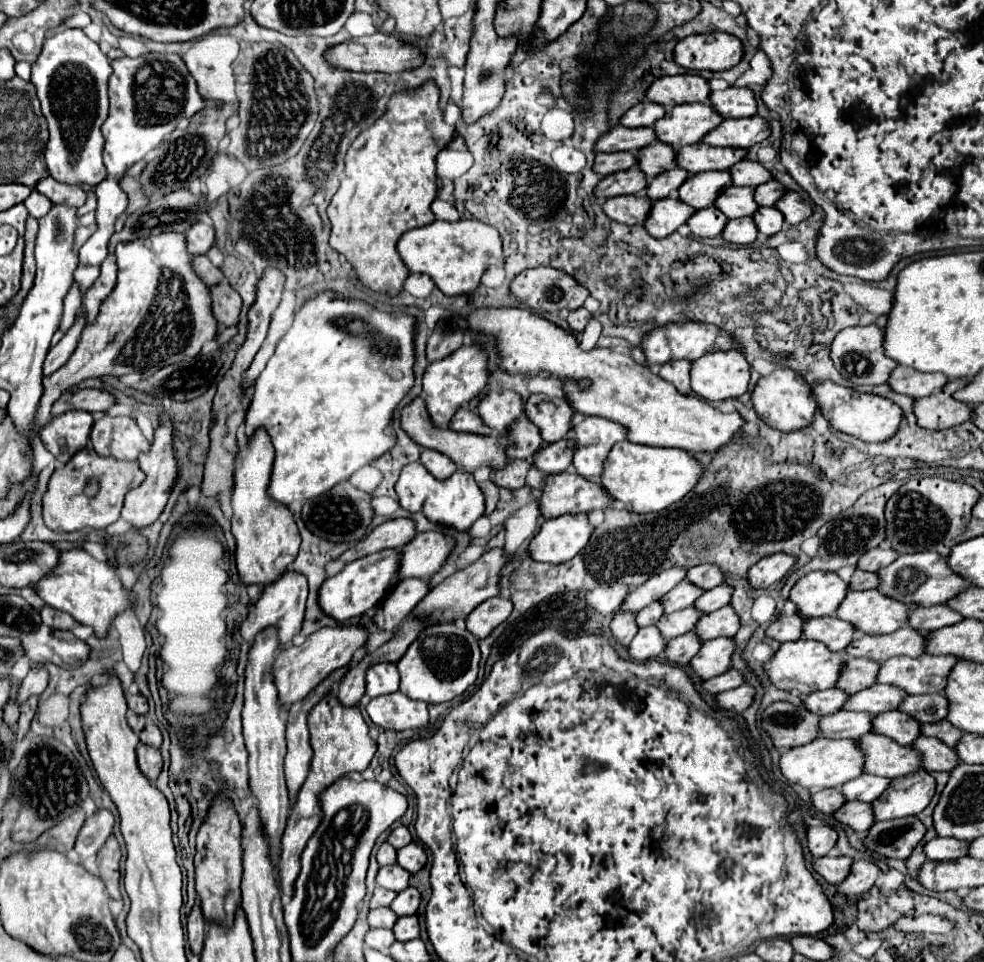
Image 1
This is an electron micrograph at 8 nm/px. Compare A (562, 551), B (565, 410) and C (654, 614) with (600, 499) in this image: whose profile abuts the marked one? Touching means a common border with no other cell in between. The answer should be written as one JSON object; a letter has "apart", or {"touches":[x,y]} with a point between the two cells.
{"A":{"touches":[564,514]},"B":"apart","C":"apart"}

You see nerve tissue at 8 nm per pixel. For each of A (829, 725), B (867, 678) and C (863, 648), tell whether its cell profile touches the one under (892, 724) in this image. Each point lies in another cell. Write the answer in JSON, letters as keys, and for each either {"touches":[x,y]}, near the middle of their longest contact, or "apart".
{"A":{"touches":[870,723]},"B":"apart","C":"apart"}

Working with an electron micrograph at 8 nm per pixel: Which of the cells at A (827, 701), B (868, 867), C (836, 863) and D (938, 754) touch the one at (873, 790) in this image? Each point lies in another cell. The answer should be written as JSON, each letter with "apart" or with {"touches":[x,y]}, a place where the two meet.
{"A":"apart","B":"apart","C":"apart","D":"apart"}

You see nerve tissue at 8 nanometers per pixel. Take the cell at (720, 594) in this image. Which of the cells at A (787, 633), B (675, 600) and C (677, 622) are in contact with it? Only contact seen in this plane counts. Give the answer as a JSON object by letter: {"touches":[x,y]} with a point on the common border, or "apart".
{"A":"apart","B":{"touches":[697,597]},"C":{"touches":[697,609]}}

